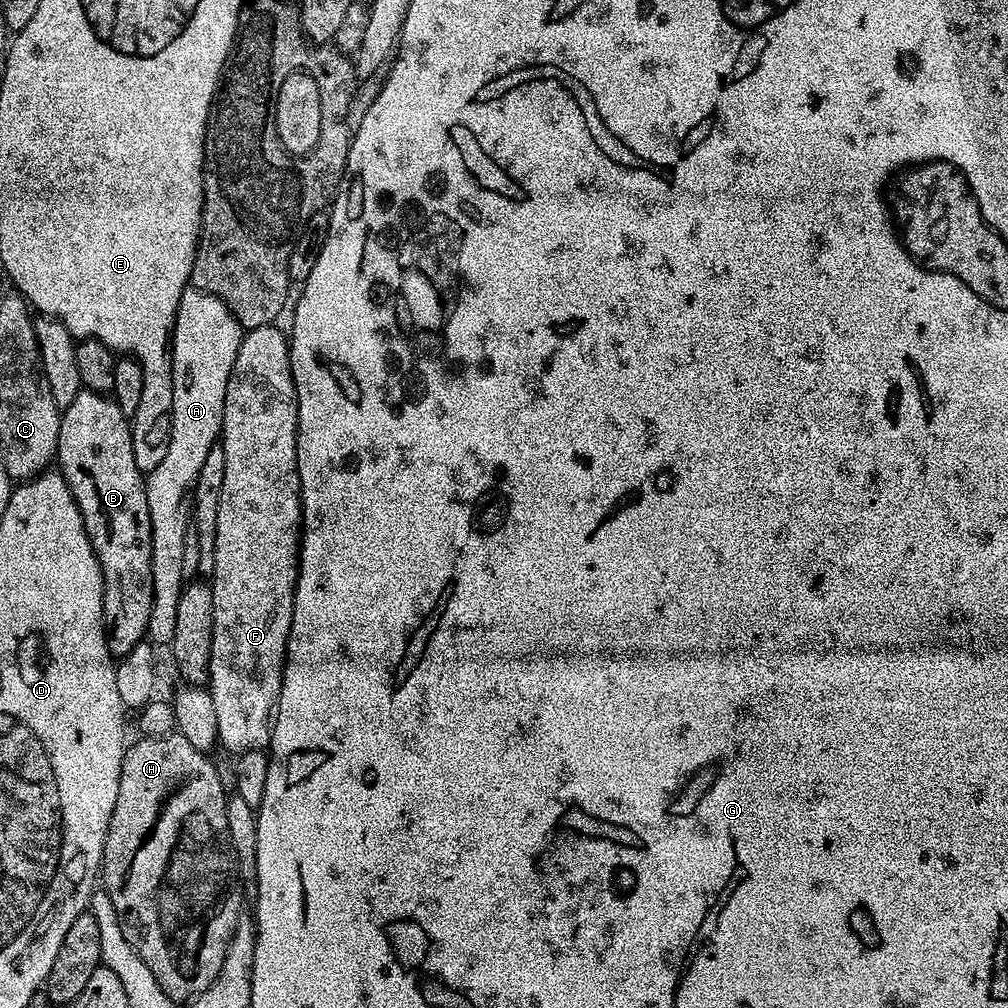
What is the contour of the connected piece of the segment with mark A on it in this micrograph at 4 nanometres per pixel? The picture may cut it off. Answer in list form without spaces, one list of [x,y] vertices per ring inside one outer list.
[[[191,286],[185,288],[178,302],[176,325],[172,331],[172,381],[174,382],[174,406],[172,407],[172,427],[168,440],[168,449],[164,457],[159,457],[154,470],[147,473],[144,489],[150,514],[150,530],[152,531],[152,609],[146,633],[153,645],[171,645],[174,638],[174,625],[178,619],[178,598],[184,588],[186,577],[182,566],[183,539],[190,527],[190,497],[192,486],[198,478],[198,470],[202,470],[202,462],[206,462],[206,454],[217,447],[220,439],[220,427],[224,417],[226,402],[226,386],[230,378],[230,370],[234,366],[234,358],[238,354],[238,346],[244,339],[245,329],[241,328],[235,312],[216,296],[208,292],[199,292]]]

